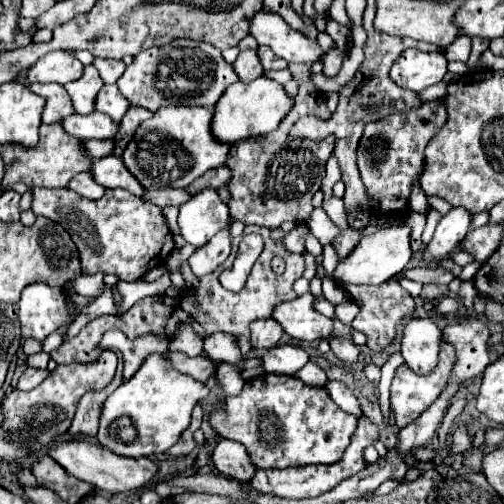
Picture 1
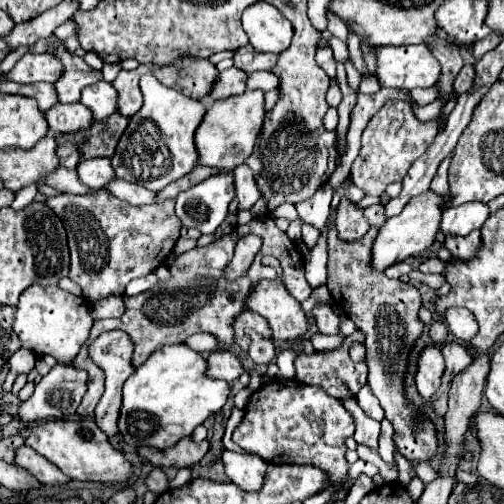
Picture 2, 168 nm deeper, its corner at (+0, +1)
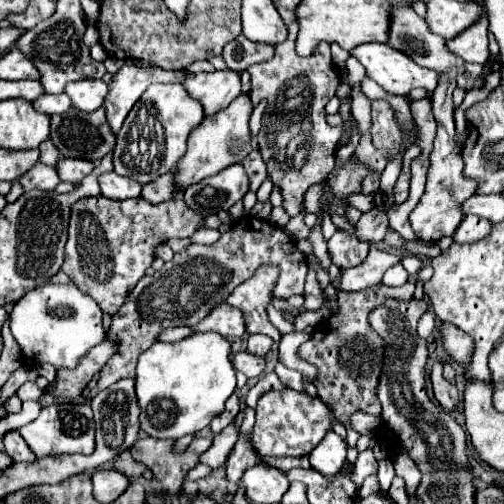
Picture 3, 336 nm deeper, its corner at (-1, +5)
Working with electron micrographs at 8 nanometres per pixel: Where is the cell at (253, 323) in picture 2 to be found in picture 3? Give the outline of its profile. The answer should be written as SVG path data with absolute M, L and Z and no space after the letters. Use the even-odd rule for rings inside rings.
M226 303L212 309L212 313L204 321L194 325L192 329L202 331L202 333L216 331L216 333L222 333L226 339L246 337L246 321L244 321L242 313L238 313L238 309L232 309Z

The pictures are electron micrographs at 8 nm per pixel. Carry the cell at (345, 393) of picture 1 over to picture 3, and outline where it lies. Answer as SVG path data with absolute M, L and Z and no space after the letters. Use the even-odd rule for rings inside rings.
M372 449L362 451L362 453L358 455L356 465L354 465L354 471L356 471L356 473L354 473L354 483L356 483L357 492L362 485L362 481L364 481L364 477L376 473L376 469L378 469L378 461L376 461Z

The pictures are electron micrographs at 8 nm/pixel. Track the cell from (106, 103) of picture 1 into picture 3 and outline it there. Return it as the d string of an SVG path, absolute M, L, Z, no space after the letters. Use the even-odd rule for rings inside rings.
M102 79L74 81L72 85L66 85L66 95L72 99L72 105L86 113L102 107L106 93L108 93L108 85Z

